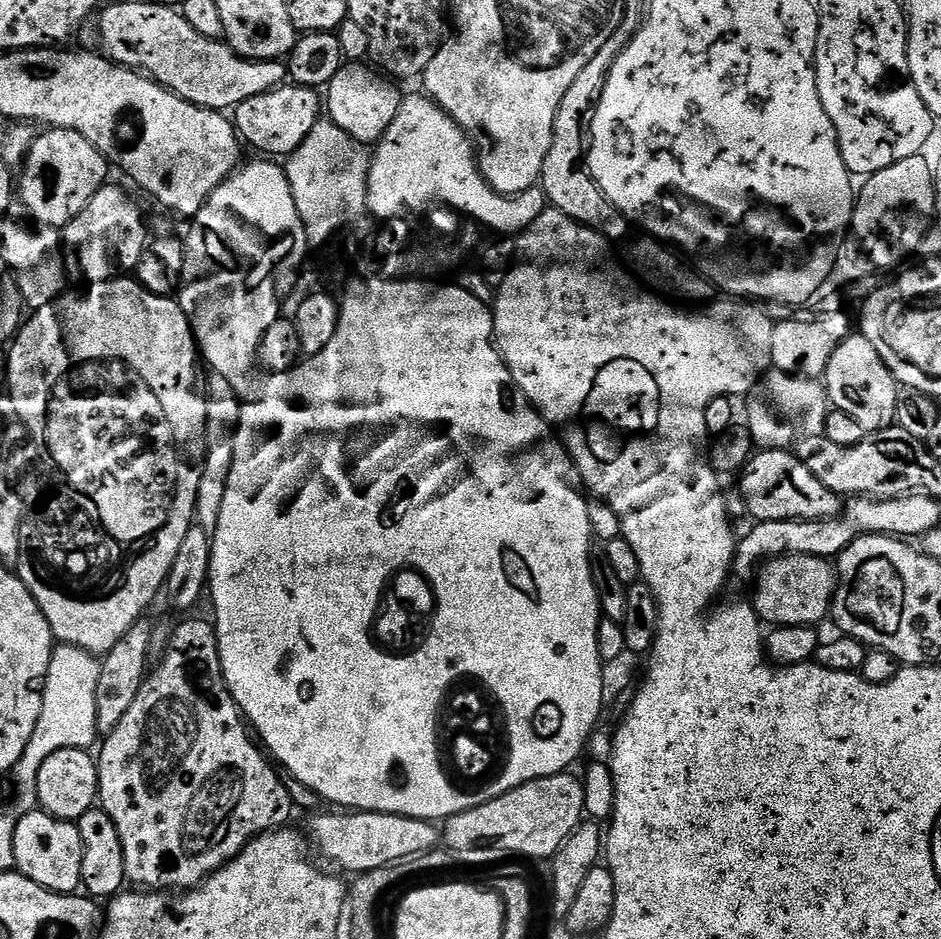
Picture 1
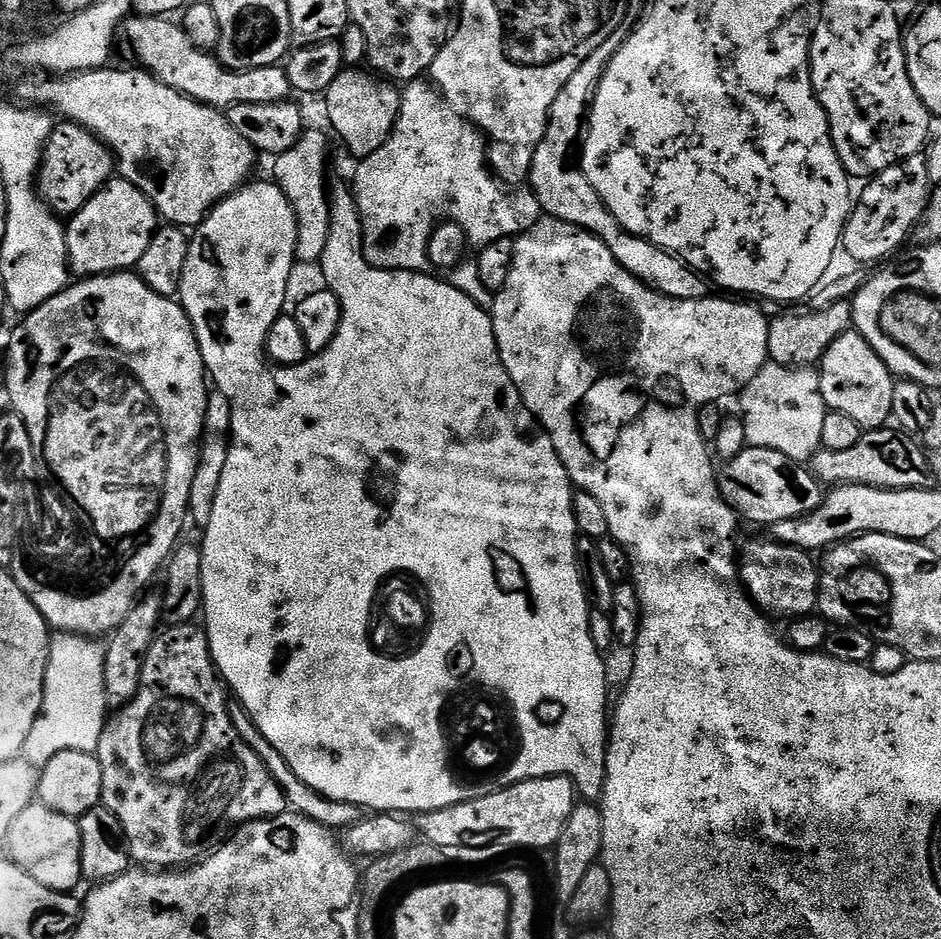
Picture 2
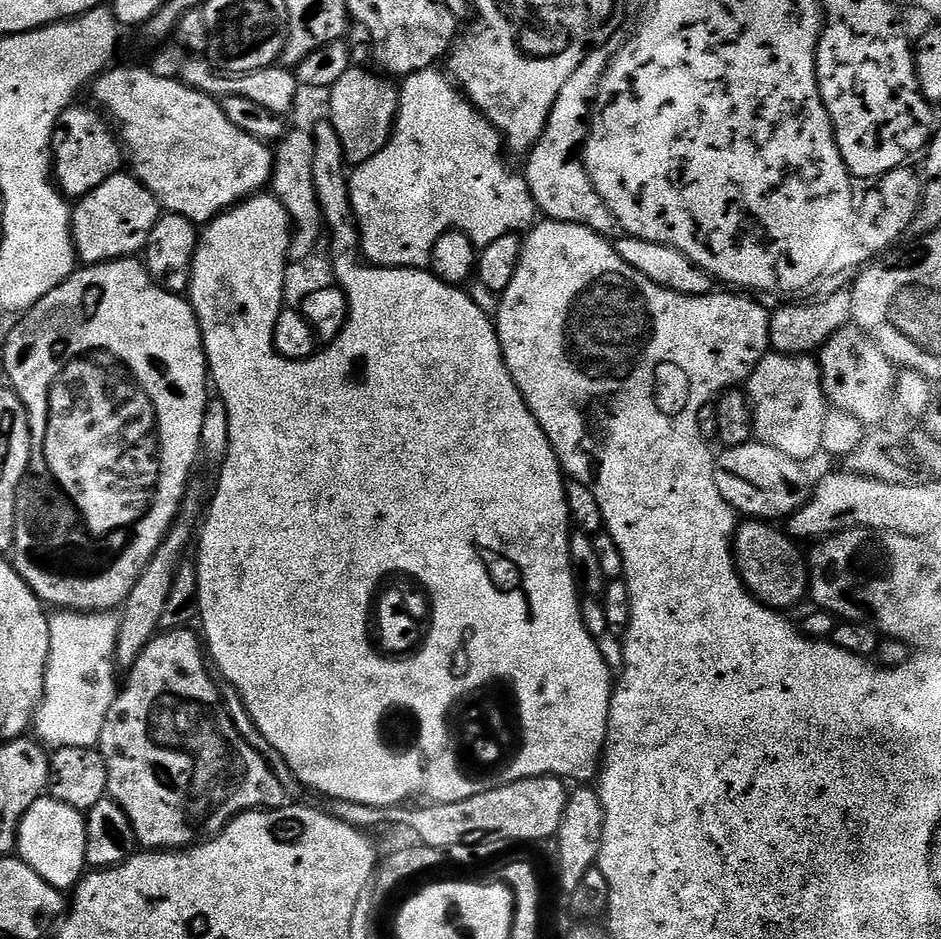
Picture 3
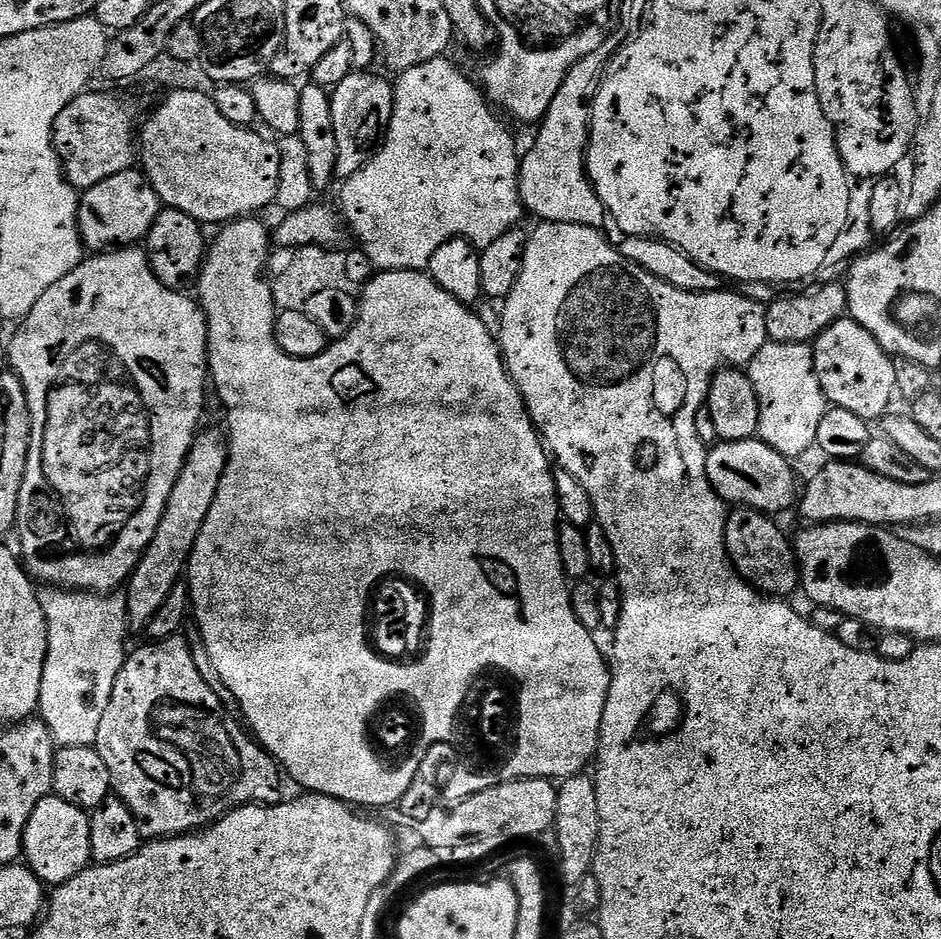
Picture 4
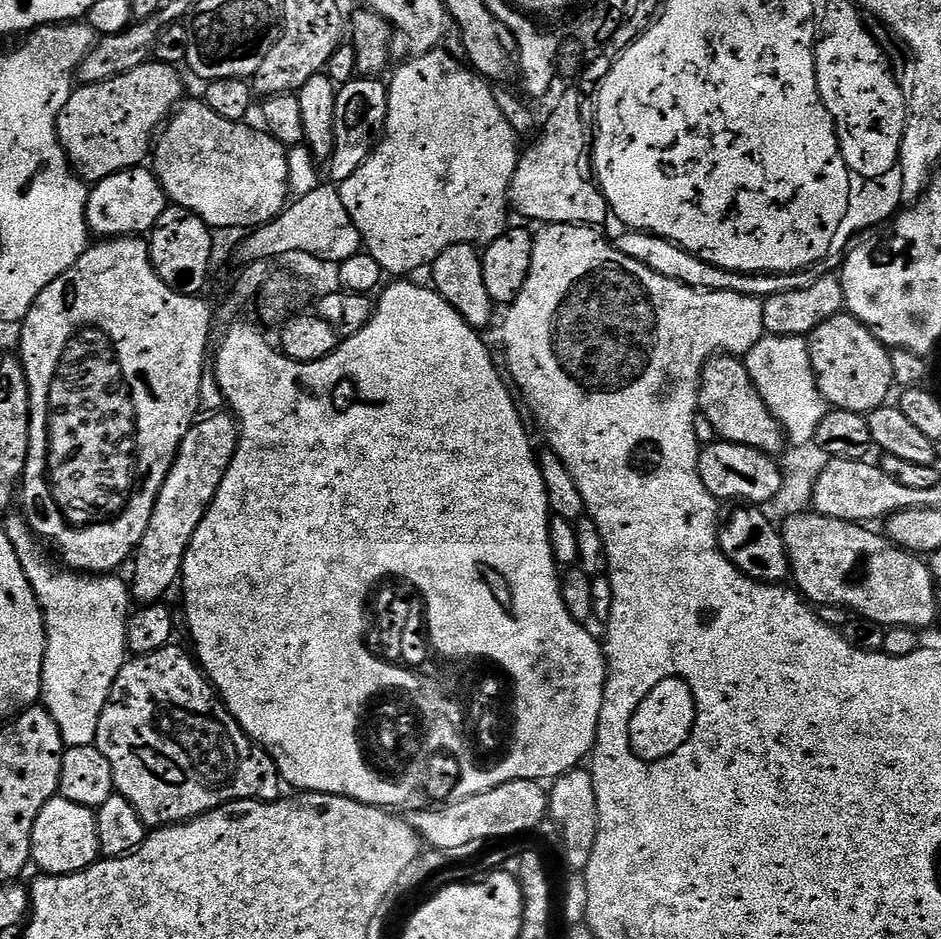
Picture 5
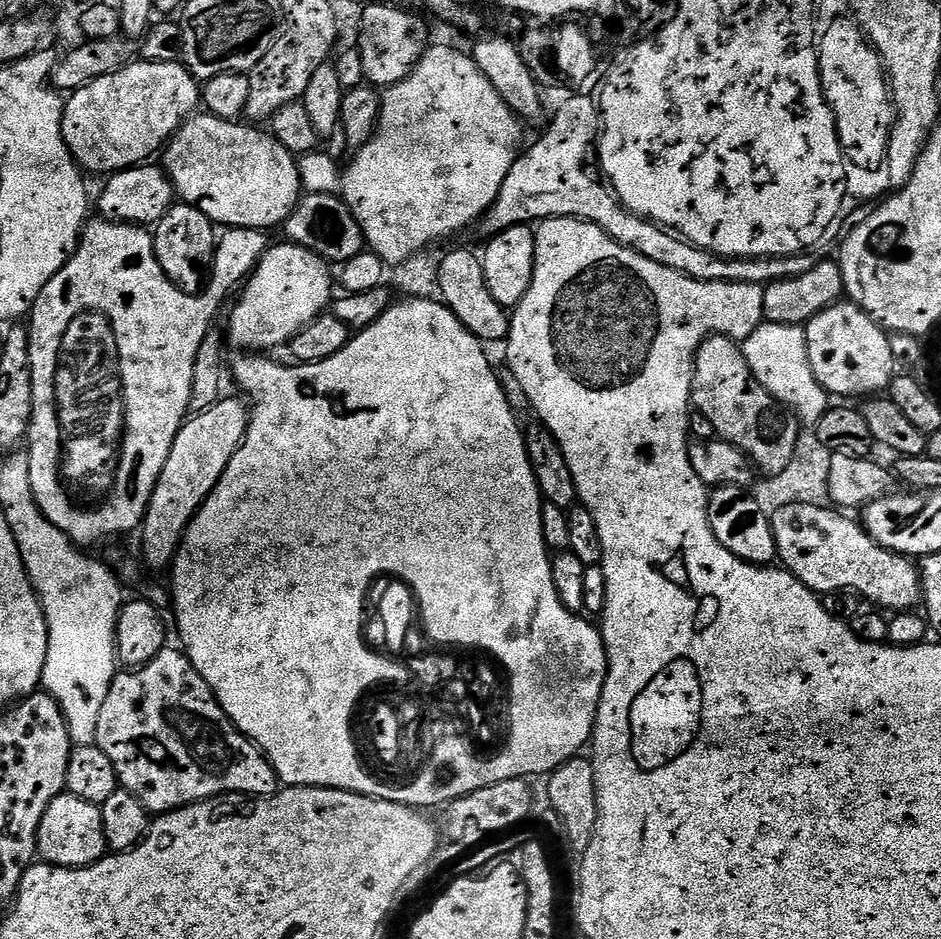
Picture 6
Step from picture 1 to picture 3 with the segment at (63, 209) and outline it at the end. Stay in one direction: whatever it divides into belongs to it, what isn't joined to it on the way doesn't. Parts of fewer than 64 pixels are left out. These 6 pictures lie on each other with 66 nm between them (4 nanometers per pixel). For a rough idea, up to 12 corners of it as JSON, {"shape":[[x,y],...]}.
{"shape":[[73,106],[52,135],[54,180],[79,198],[121,171],[109,121]]}

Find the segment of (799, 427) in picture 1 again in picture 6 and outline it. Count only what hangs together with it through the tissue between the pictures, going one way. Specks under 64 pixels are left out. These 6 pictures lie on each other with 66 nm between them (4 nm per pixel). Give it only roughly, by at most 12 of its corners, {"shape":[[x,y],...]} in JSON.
{"shape":[[764,321],[741,348],[755,380],[803,425],[830,396],[804,328]]}

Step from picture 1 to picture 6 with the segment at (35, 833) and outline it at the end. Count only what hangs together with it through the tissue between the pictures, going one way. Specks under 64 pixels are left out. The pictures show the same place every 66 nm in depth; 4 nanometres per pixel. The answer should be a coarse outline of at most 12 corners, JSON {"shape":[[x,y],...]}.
{"shape":[[62,794],[46,806],[39,859],[84,868],[108,852],[101,805]]}

